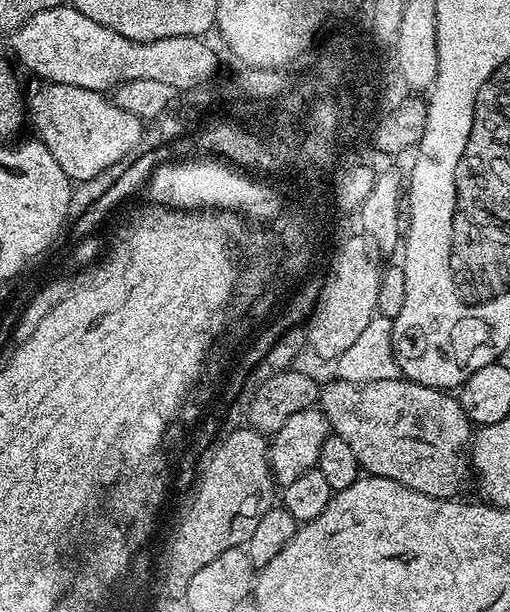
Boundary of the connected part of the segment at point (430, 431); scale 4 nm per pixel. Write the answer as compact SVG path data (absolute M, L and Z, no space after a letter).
M331 378L328 384L324 383L319 389L319 402L317 407L320 412L325 414L332 433L341 438L345 438L345 442L349 442L350 448L353 449L354 456L357 457L359 467L364 473L372 476L380 476L381 478L389 478L393 482L401 482L401 486L409 486L409 490L417 490L421 494L429 494L438 500L450 500L458 497L460 493L462 493L459 491L466 486L467 480L469 484L469 445L473 439L473 425L454 395L437 388L421 386L417 382L406 378L382 380L381 382L345 382L338 378Z

